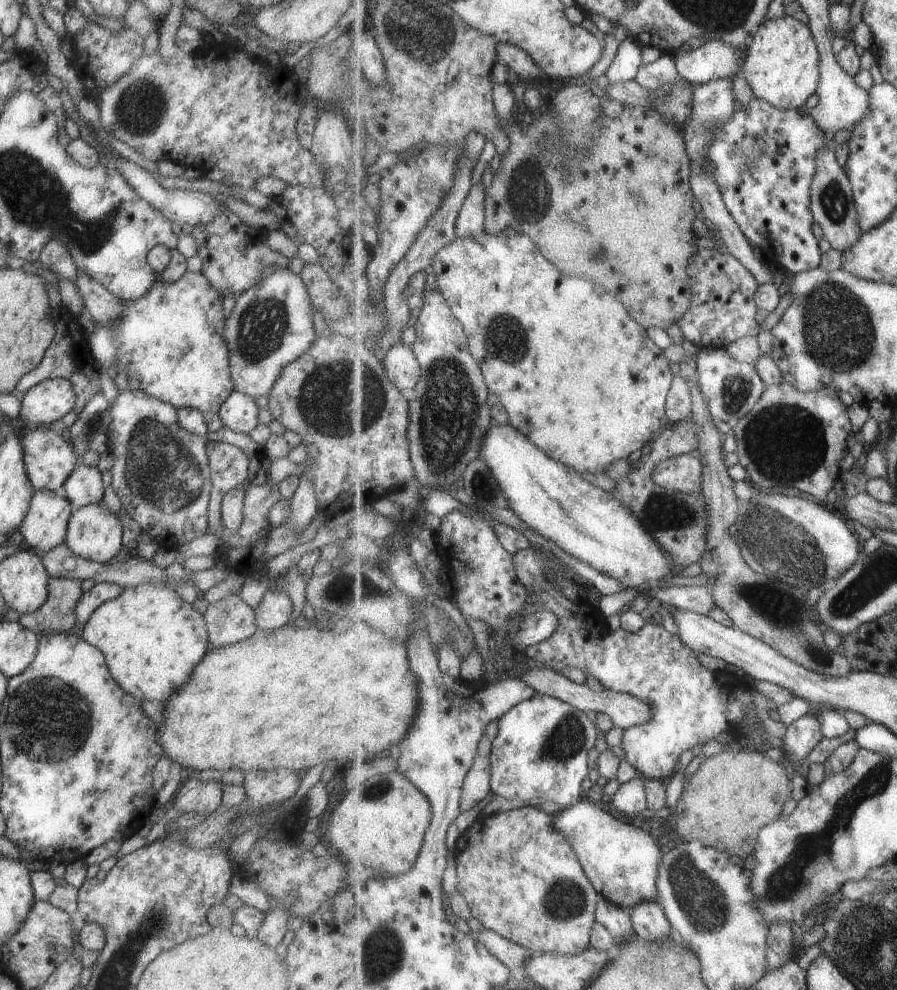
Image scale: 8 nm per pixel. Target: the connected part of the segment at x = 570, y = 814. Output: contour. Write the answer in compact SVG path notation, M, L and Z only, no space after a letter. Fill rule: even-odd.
M585 798L574 807L557 812L555 818L557 830L561 830L577 850L581 864L598 892L615 904L631 908L635 936L651 943L665 944L675 930L656 901L657 879L664 854L647 827L625 824Z

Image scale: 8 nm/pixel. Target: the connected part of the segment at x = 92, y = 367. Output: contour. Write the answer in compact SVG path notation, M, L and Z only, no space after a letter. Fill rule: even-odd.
M63 306L58 309L52 308L52 312L55 314L56 340L47 347L39 364L17 381L14 393L20 397L28 388L45 379L68 380L77 396L77 410L75 412L78 415L85 404L88 403L88 400L101 392L99 388L99 366L86 346L87 335L83 327L71 316L71 313L67 312Z

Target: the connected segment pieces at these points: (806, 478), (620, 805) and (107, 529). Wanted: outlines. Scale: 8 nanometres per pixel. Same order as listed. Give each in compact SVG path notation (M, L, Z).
M783 381L777 386L767 387L767 390L765 390L763 395L761 395L759 402L757 402L755 407L753 407L753 410L749 412L748 415L745 415L744 418L735 425L733 425L733 430L737 440L737 448L735 451L739 456L739 462L748 471L748 481L753 485L755 490L769 493L786 494L789 492L808 492L809 494L813 494L815 498L823 501L824 504L827 504L827 496L829 496L829 492L831 492L831 490L835 490L833 489L833 486L836 486L835 482L837 482L837 480L839 480L840 476L843 474L842 468L840 467L840 460L844 458L844 452L849 450L849 439L855 432L848 406L845 406L845 404L841 402L841 398L837 396L835 391L831 389L828 390L828 388L825 387L823 390L817 392L803 392L797 390L797 388L787 381Z
M641 778L620 785L611 798L614 807L631 817L645 815L648 810L648 796L644 782L645 778Z
M102 503L86 504L69 515L64 543L74 555L106 563L122 546L122 524L119 517Z

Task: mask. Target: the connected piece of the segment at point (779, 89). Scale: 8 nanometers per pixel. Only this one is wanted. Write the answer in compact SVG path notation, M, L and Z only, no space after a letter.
M792 16L760 24L741 75L751 85L754 96L780 109L800 109L811 94L818 92L821 53L810 25Z

